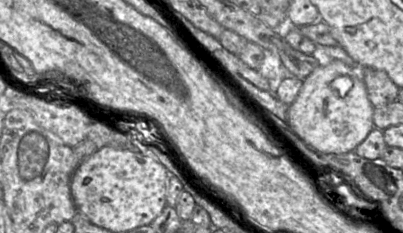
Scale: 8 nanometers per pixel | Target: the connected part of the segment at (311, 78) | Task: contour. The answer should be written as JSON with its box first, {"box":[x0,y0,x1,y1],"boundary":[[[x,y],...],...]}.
{"box":[286,59,374,154],"boundary":[[[337,59],[325,60],[302,81],[296,99],[288,106],[286,122],[290,129],[308,146],[323,153],[343,154],[351,152],[374,128],[374,107],[367,96],[363,68],[365,67],[360,65],[350,67]]]}

